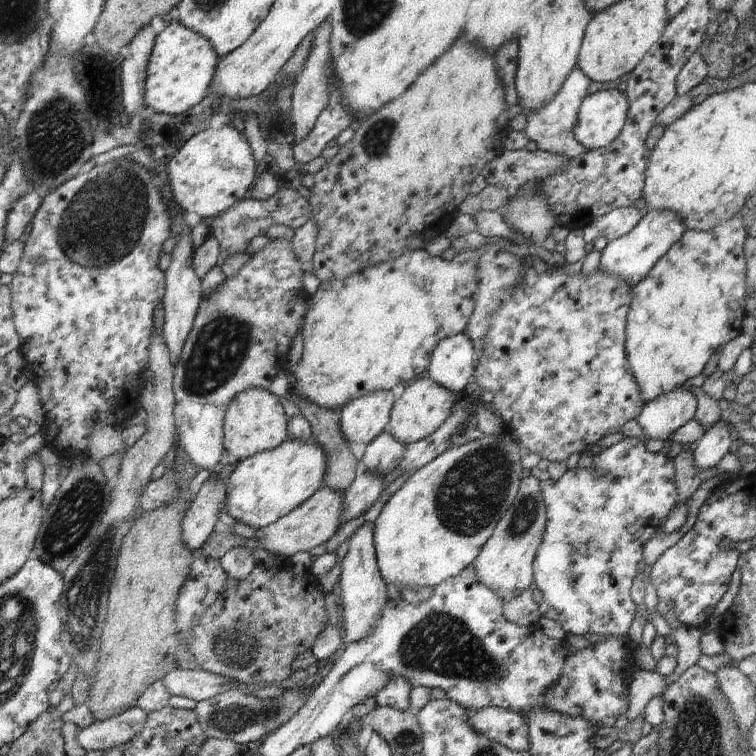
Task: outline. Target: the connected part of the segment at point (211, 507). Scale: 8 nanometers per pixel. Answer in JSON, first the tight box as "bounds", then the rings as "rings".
{"bounds":[182,480,226,552],"rings":[[[207,480],[182,519],[183,543],[193,552],[209,539],[220,521],[218,512],[226,511],[226,483]]]}

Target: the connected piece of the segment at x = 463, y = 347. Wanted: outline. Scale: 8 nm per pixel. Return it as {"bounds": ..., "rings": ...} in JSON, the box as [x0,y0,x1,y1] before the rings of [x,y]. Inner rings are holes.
{"bounds":[428,333,476,395],"rings":[[[466,333],[440,340],[430,354],[428,376],[455,395],[466,388],[476,365],[475,348]]]}

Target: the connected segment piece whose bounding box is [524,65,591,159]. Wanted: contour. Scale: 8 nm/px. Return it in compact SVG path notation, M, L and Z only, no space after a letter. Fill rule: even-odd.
M576 65L564 81L558 94L546 106L526 114L527 124L524 132L532 142L536 142L538 149L555 155L564 155L569 159L589 151L575 139L573 130L577 122L579 108L583 100L589 96L588 86L590 86L590 83L591 80Z

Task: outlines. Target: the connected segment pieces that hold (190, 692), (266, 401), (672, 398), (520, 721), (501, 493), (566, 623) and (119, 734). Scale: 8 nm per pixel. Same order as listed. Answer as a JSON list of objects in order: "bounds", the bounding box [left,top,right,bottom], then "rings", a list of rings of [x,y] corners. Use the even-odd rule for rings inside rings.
[{"bounds":[162,669,239,701],"rings":[[[171,669],[162,680],[171,696],[186,696],[203,701],[224,691],[239,687],[228,677],[204,669]]]},{"bounds":[223,389,289,462],"rings":[[[248,389],[243,393],[237,394],[230,401],[225,412],[223,422],[223,445],[226,452],[233,461],[240,462],[248,457],[254,456],[267,450],[279,447],[286,439],[289,438],[288,417],[284,414],[282,403],[279,398],[271,393],[269,389]]]},{"bounds":[636,387,696,440],"rings":[[[680,387],[650,401],[644,406],[636,420],[650,440],[666,440],[677,428],[694,418],[696,397],[689,389]]]},{"bounds":[467,709,530,752],"rings":[[[467,709],[469,723],[480,734],[518,752],[528,752],[530,730],[525,716],[511,709]]]},{"bounds":[373,435,522,590],"rings":[[[485,435],[484,438],[471,441],[461,447],[453,447],[437,456],[432,462],[420,467],[417,472],[414,472],[410,478],[393,494],[380,511],[378,518],[373,524],[373,539],[375,546],[375,555],[377,565],[382,578],[386,584],[392,584],[397,590],[411,588],[419,589],[422,587],[435,587],[437,584],[448,580],[449,578],[458,576],[464,569],[470,568],[471,564],[480,554],[481,548],[486,544],[486,541],[492,536],[498,521],[501,516],[512,506],[515,501],[517,492],[520,490],[522,480],[522,462],[520,458],[522,452],[516,441],[506,437],[495,437],[494,435]]]},{"bounds":[533,437,678,637],"rings":[[[626,437],[623,441],[610,446],[606,450],[593,455],[593,463],[598,468],[599,474],[594,473],[594,469],[583,469],[575,467],[568,469],[558,480],[553,480],[544,476],[540,478],[541,493],[546,505],[546,522],[543,542],[537,548],[535,561],[533,564],[533,577],[538,589],[542,591],[543,598],[539,606],[541,616],[551,618],[554,622],[560,622],[566,633],[584,636],[584,634],[600,634],[613,637],[628,636],[628,628],[636,615],[636,604],[630,597],[630,587],[634,578],[638,574],[638,564],[643,560],[642,550],[644,544],[654,536],[654,534],[663,530],[666,517],[675,507],[678,498],[677,486],[675,483],[675,468],[673,459],[667,458],[662,453],[651,453],[646,450],[644,441],[634,437]]]},{"bounds":[76,706,147,753],"rings":[[[134,706],[119,715],[94,721],[90,726],[78,730],[76,740],[86,752],[102,750],[105,753],[111,749],[122,749],[123,744],[142,732],[146,719],[147,712]]]}]

